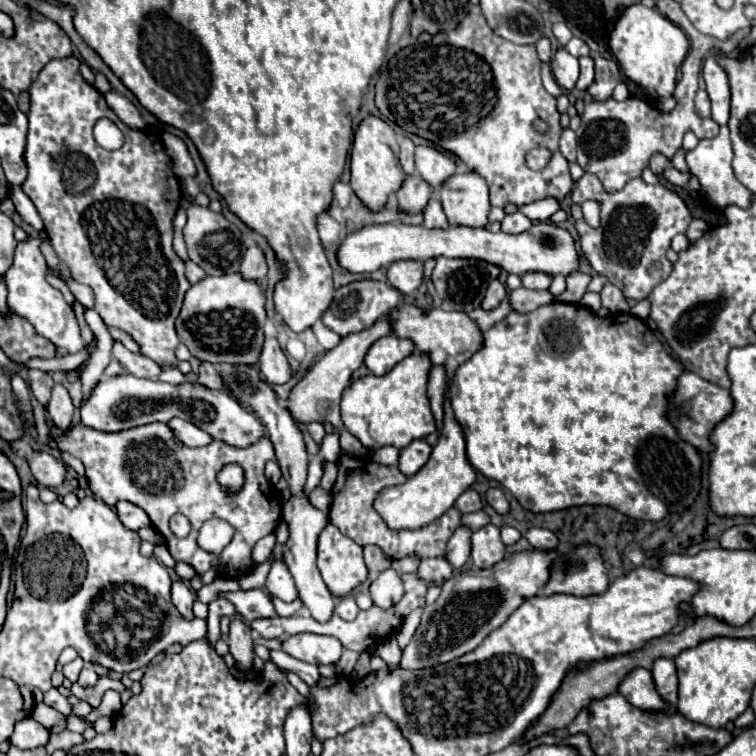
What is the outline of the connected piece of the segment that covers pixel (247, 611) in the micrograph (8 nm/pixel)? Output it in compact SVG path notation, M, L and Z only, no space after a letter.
M250 589L250 591L236 591L224 593L222 597L230 599L236 605L236 611L244 615L244 619L254 621L260 617L276 617L274 605L266 591Z

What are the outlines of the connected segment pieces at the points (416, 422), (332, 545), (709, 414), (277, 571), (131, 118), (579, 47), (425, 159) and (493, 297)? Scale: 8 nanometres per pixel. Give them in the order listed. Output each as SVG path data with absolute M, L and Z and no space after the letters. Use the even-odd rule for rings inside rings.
M412 353L384 377L366 375L362 379L356 379L342 395L340 409L344 427L352 435L356 435L368 449L380 449L386 445L404 449L414 439L424 439L426 435L434 433L436 421L428 399L430 367L432 363L428 355Z
M332 523L318 539L318 569L328 589L344 597L368 579L368 567L362 559L362 547L342 535Z
M684 371L678 379L678 391L676 395L672 397L672 405L676 407L676 429L680 433L680 437L694 445L700 453L708 455L714 451L712 443L710 443L710 433L714 431L714 427L724 421L730 413L732 413L732 407L734 407L734 401L732 401L732 395L728 389L722 389L702 377L698 377L696 373L692 371Z
M272 563L272 569L266 579L266 591L272 597L278 597L286 603L298 599L298 591L296 591L294 579L292 579L292 573L288 571L288 567L284 563Z
M110 91L110 93L106 93L104 97L106 97L110 109L112 109L128 127L132 127L132 129L144 129L144 127L146 127L146 123L142 121L138 109L136 109L124 95L120 95L118 91Z
M578 37L570 39L570 41L568 41L568 45L566 45L564 49L566 49L568 53L572 53L574 57L584 57L584 55L588 55L588 53L590 53L588 45L586 45L582 39L578 39Z
M416 147L416 171L430 187L438 189L444 179L456 173L456 163L434 147Z
M496 279L490 283L488 291L486 291L486 297L482 301L482 307L488 311L488 309L496 309L500 305L500 301L506 297L506 287Z

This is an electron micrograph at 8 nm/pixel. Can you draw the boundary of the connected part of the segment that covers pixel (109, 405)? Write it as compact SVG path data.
M127 370L116 377L98 381L90 397L80 405L80 419L84 425L98 431L122 431L154 421L168 423L174 417L188 419L202 431L210 433L214 439L226 441L234 447L248 447L264 435L264 427L258 417L244 411L234 397L222 391L208 389L200 383L170 385L158 379L138 379Z

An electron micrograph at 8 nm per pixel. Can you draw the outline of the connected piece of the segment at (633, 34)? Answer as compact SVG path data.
M634 3L626 7L610 35L610 51L620 63L620 69L636 85L644 87L650 97L670 97L676 87L676 73L688 53L688 39L680 27L660 15L656 9Z

